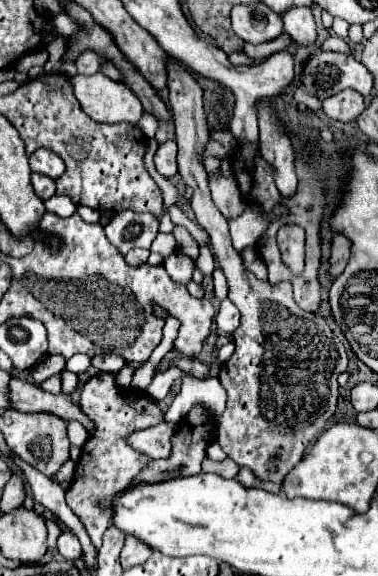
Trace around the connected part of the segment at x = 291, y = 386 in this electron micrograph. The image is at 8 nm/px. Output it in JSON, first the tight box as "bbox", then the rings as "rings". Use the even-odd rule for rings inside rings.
{"bbox":[166,57,348,483],"rings":[[[174,57],[166,59],[170,107],[176,123],[178,173],[194,189],[192,209],[196,221],[208,231],[212,253],[228,279],[228,299],[240,311],[240,327],[232,333],[236,351],[220,369],[220,383],[228,391],[226,411],[218,419],[218,443],[238,465],[252,469],[260,481],[282,483],[286,473],[300,463],[306,447],[324,429],[338,403],[336,377],[348,367],[346,345],[332,333],[318,313],[302,311],[292,299],[292,283],[270,285],[244,269],[234,249],[228,221],[210,199],[208,173],[202,165],[202,147],[208,127],[202,109],[202,89],[188,69]]]}

